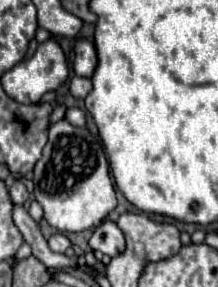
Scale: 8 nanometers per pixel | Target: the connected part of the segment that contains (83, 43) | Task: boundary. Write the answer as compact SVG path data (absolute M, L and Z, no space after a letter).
M78 38L76 44L74 44L74 54L76 54L76 60L74 60L74 72L78 76L86 76L90 78L94 68L96 68L96 50L94 50L94 44L86 38Z

